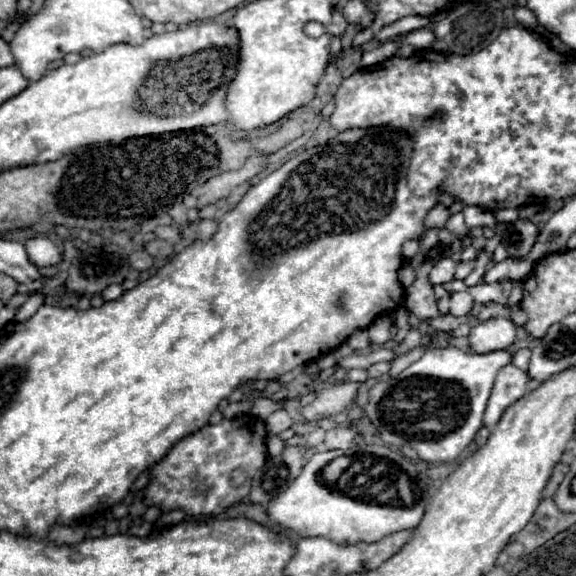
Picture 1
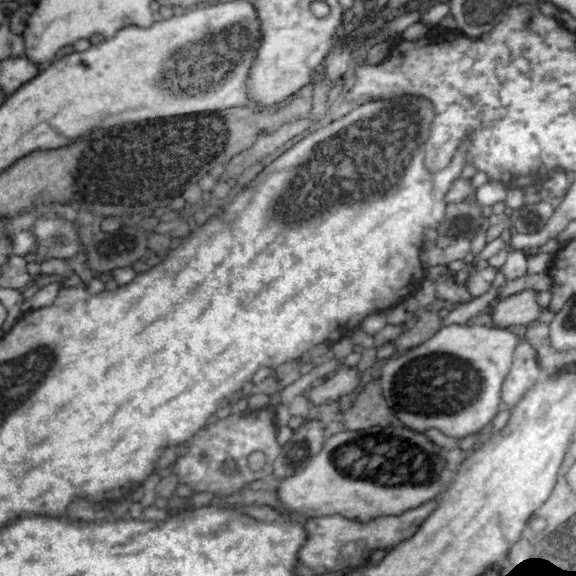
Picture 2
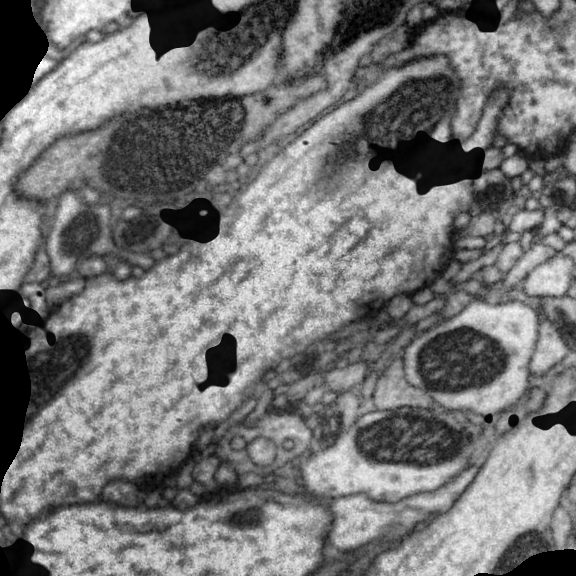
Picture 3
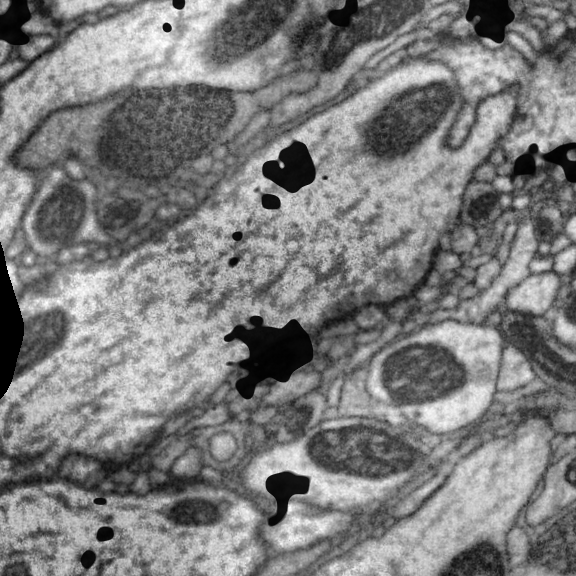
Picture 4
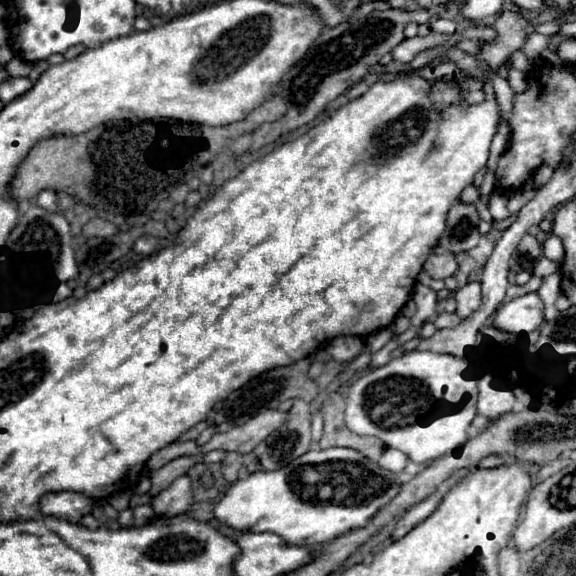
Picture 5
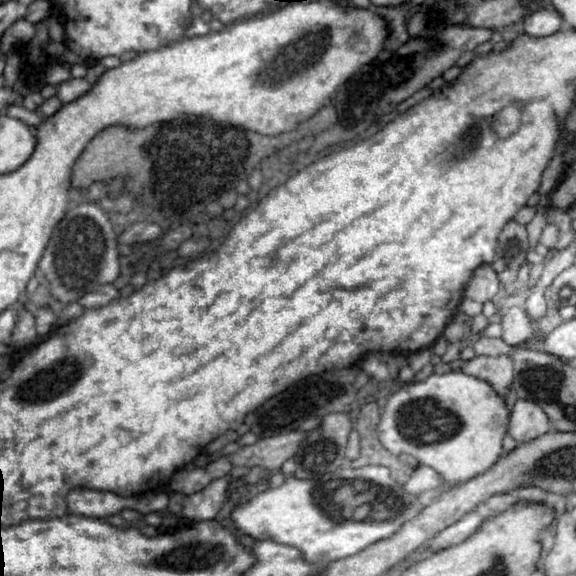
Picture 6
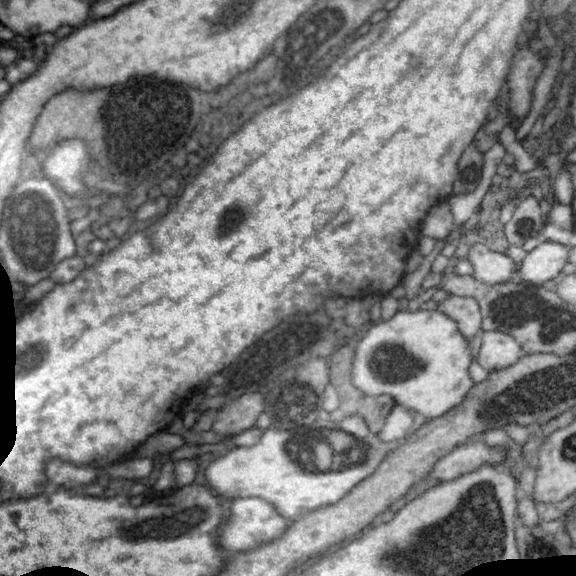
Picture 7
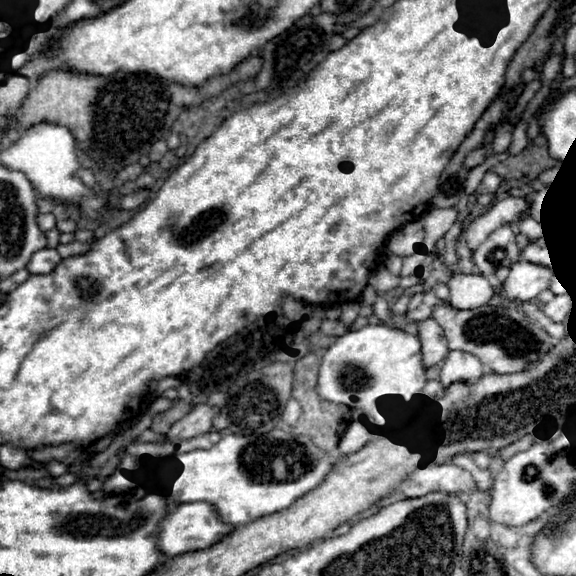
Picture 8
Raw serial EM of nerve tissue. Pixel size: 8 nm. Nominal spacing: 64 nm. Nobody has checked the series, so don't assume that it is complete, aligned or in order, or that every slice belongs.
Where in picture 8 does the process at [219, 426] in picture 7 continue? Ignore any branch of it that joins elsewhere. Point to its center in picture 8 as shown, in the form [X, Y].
[201, 420]

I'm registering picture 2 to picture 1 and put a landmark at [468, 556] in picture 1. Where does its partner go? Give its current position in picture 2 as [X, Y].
[491, 534]

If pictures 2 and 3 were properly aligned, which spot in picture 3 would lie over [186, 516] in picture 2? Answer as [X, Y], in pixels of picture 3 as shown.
[221, 503]

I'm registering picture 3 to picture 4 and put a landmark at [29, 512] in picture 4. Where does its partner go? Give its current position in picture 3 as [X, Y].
[74, 534]

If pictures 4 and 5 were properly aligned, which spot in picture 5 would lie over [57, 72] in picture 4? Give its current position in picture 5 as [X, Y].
[30, 112]

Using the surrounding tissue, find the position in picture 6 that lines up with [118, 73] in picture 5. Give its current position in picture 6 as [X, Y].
[174, 78]

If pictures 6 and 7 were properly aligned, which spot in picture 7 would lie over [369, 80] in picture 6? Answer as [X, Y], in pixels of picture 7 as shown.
[308, 29]

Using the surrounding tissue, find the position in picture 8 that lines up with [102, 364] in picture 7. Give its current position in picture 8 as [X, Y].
[67, 357]

